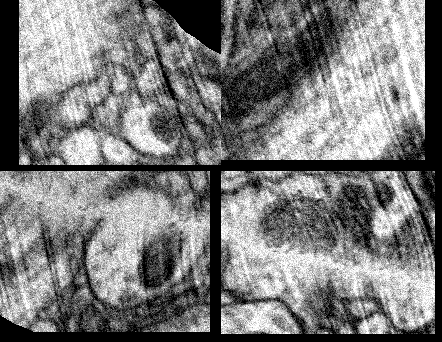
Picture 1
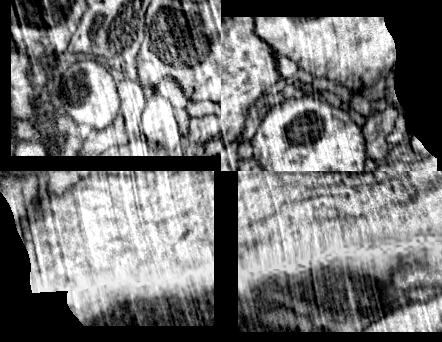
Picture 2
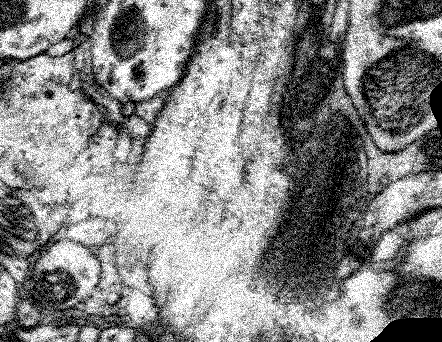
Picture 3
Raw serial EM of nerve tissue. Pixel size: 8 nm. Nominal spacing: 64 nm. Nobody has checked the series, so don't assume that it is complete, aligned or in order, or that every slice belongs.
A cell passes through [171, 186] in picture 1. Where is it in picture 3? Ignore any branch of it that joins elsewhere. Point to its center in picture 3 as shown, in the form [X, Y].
[150, 111]

